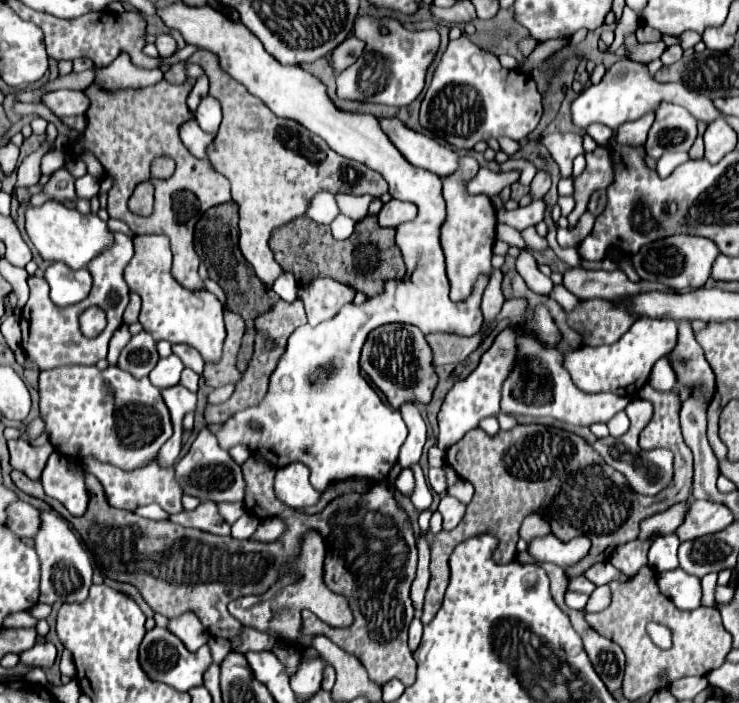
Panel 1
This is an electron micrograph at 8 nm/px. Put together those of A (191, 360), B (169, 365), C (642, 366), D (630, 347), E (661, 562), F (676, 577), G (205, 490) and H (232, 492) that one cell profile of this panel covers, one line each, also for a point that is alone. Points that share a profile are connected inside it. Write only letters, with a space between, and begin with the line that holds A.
A
B
C D
E
F
G H

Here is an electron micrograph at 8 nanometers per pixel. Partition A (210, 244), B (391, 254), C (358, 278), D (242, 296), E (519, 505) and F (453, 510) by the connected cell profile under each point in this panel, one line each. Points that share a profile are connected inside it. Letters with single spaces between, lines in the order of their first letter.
A D
B C
E
F

